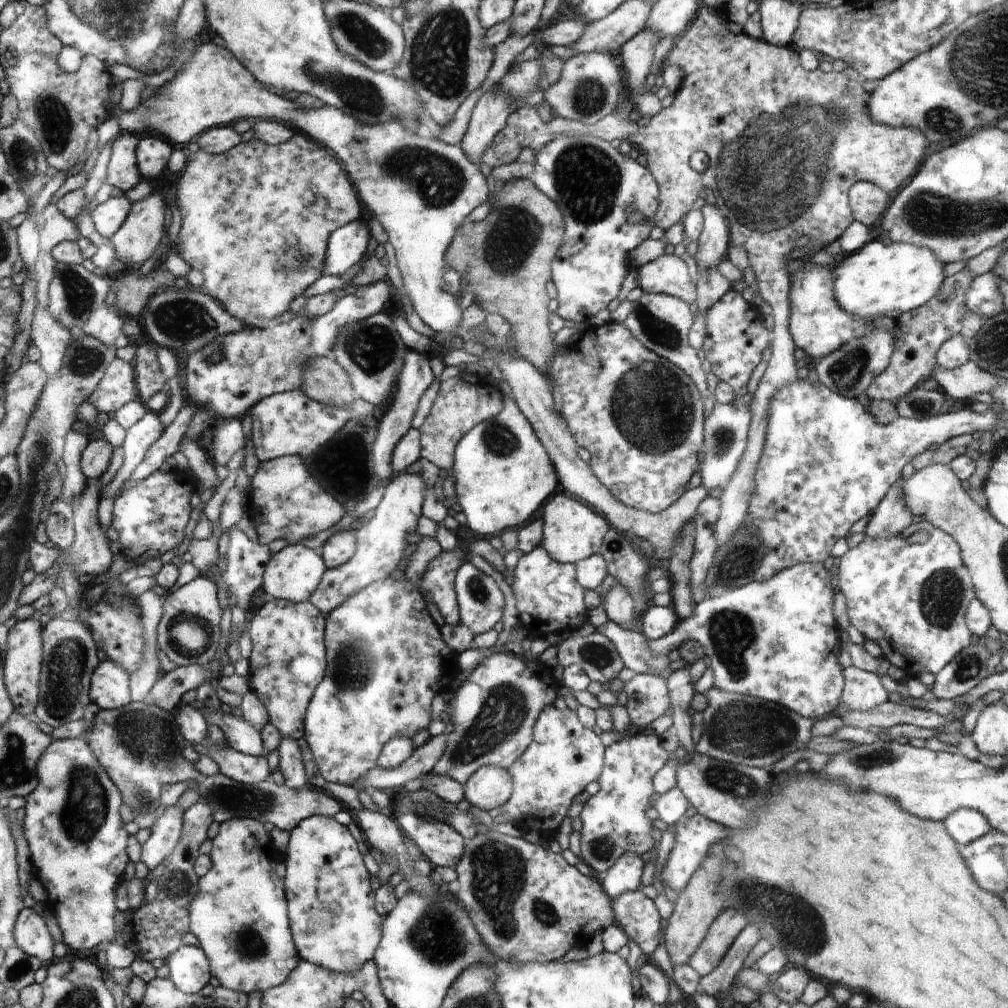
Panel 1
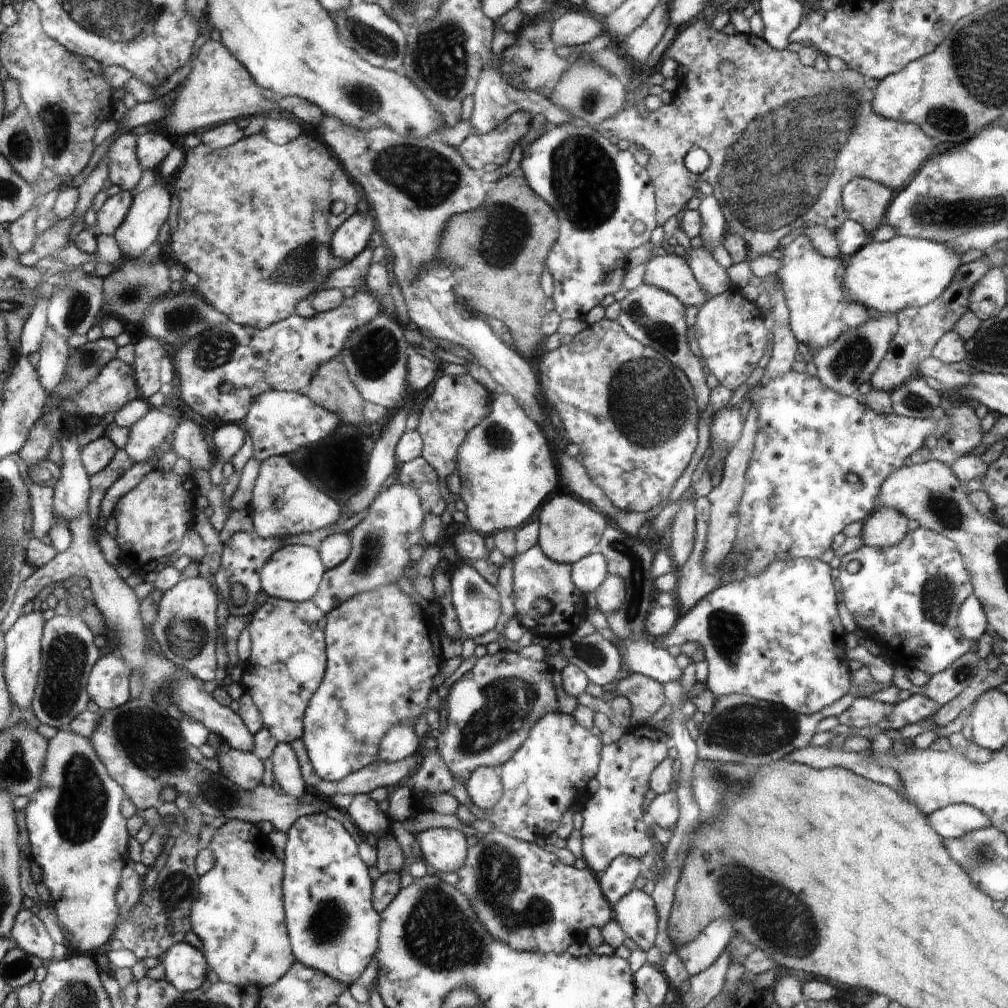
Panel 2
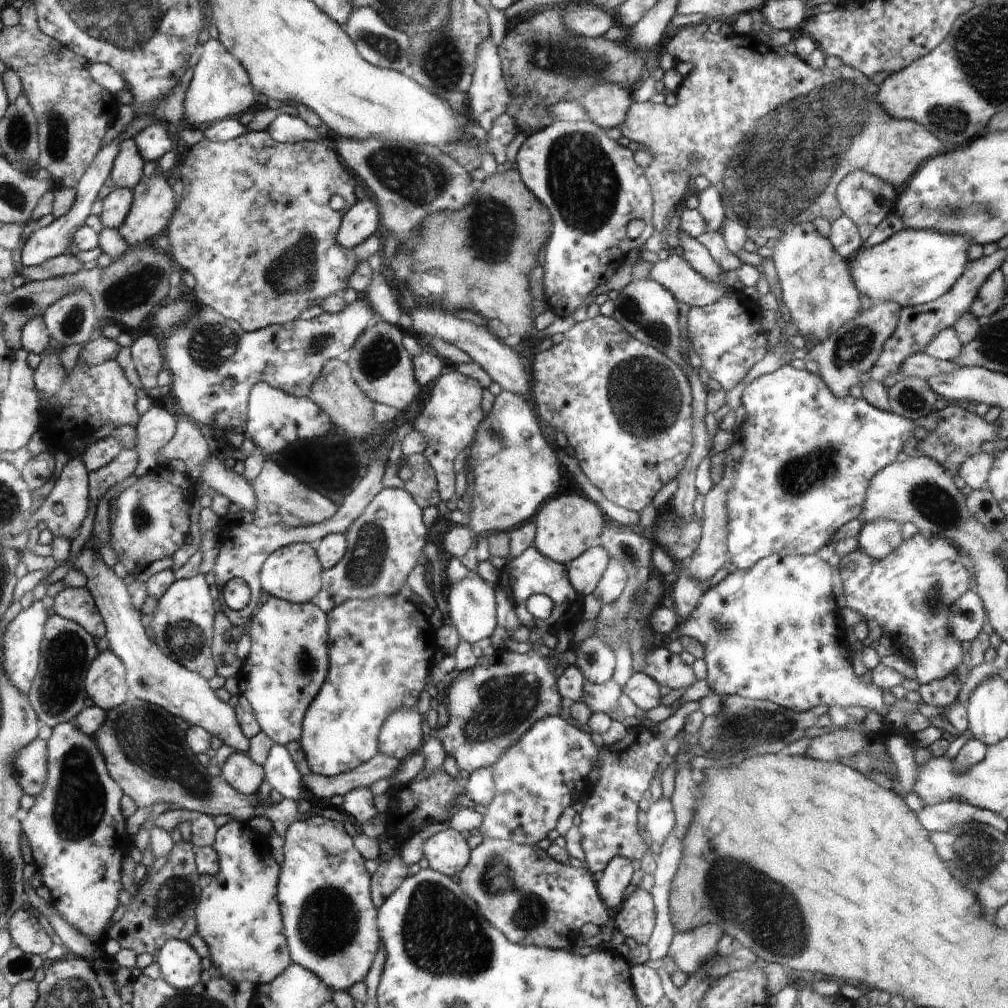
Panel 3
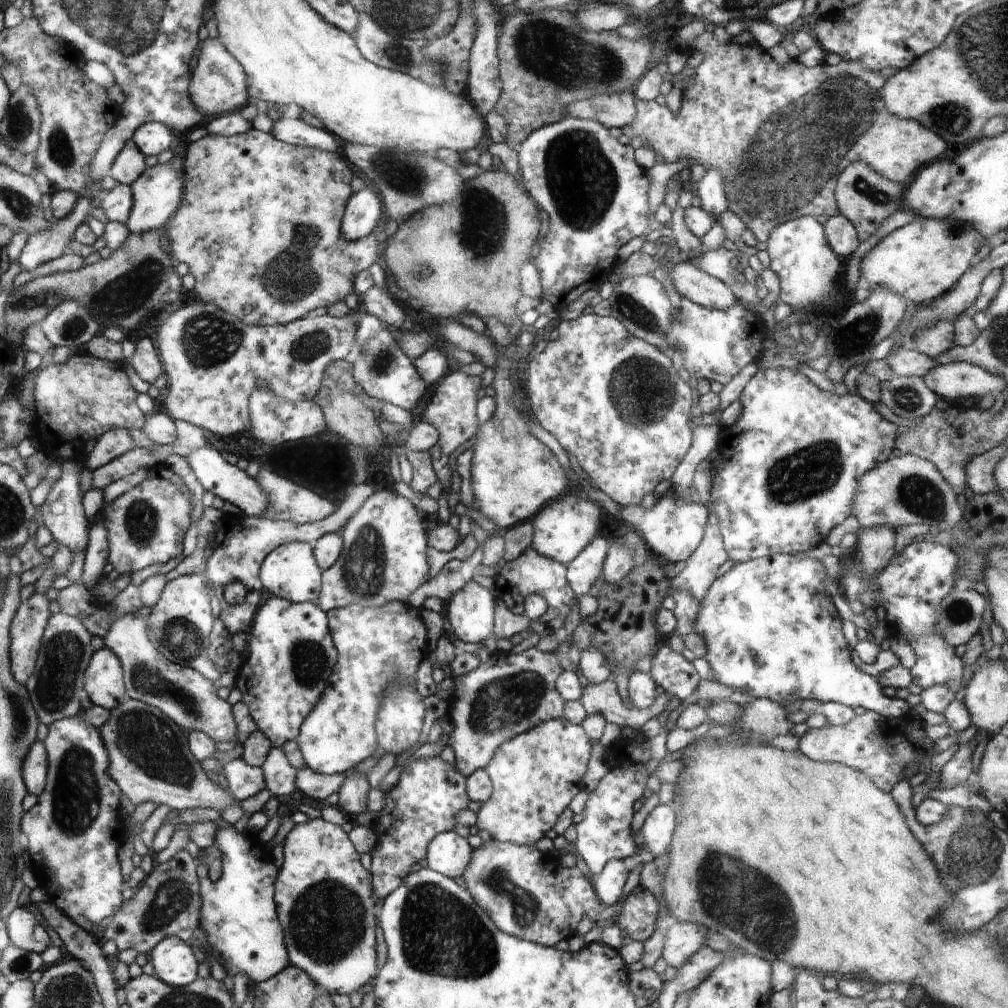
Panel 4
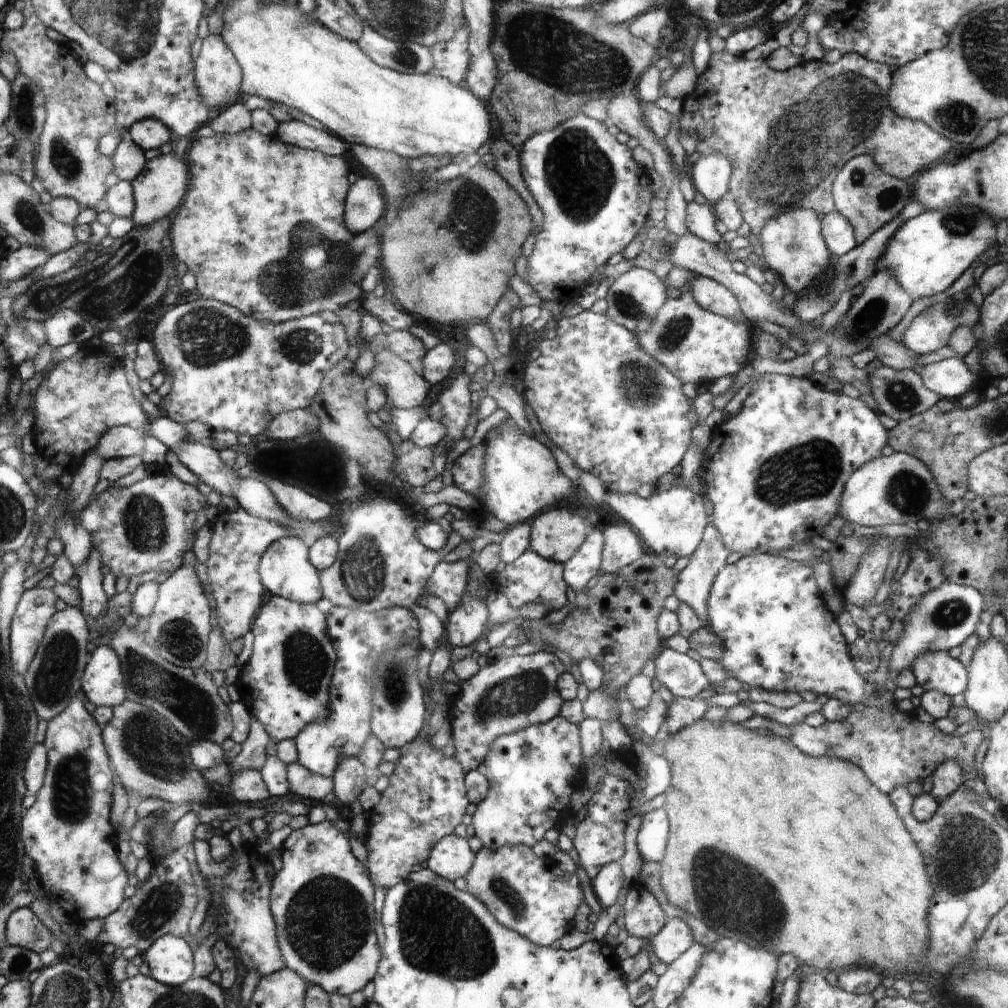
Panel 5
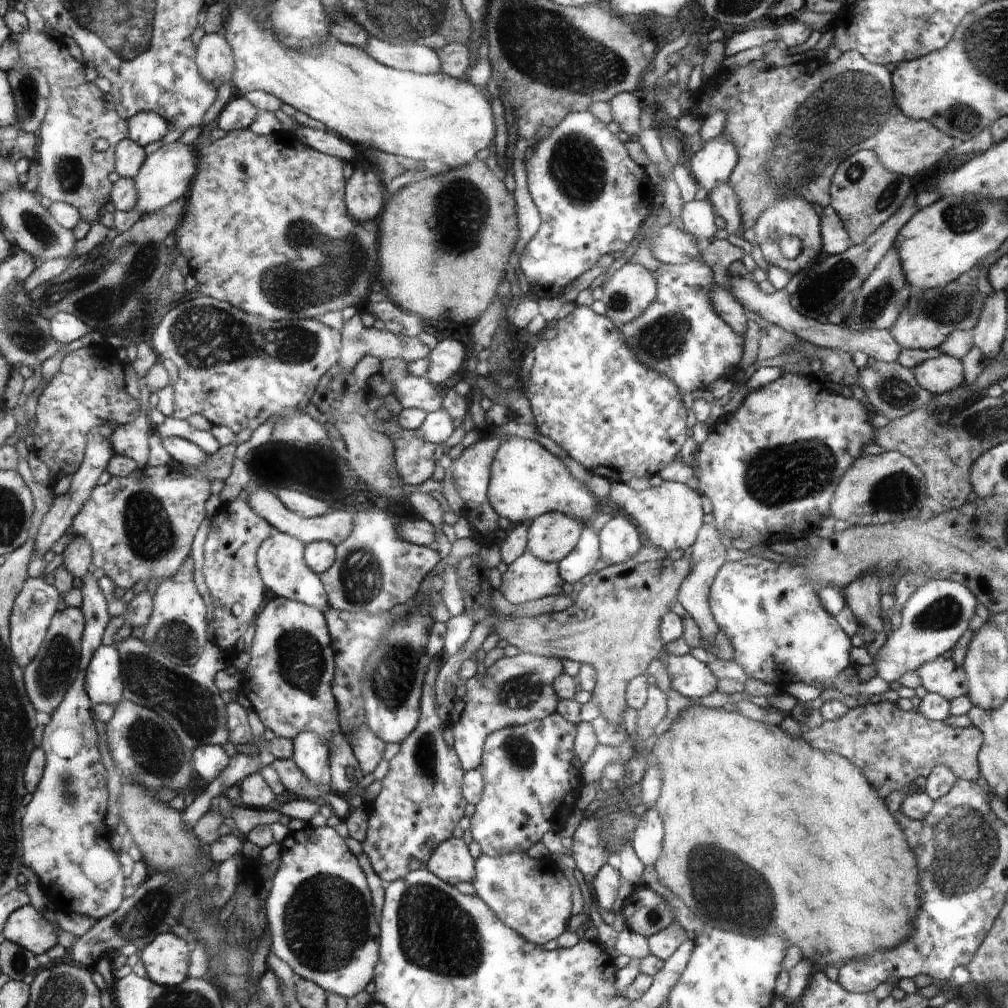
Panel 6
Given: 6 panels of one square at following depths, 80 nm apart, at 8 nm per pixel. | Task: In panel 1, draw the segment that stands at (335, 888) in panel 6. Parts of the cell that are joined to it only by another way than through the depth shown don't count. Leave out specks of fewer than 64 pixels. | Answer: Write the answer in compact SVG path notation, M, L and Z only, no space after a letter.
M314 815L301 820L291 830L289 841L287 842L287 849L283 855L287 862L287 897L288 906L290 907L291 931L294 935L295 945L299 949L299 955L302 960L307 960L312 964L323 966L325 969L334 972L356 972L358 969L362 968L366 962L374 958L376 949L379 948L378 942L381 941L380 930L383 930L383 928L380 928L380 926L383 926L382 916L380 916L379 911L374 910L374 892L372 892L372 888L370 888L370 874L368 874L368 870L364 868L364 862L362 862L362 856L360 856L360 852L358 852L356 840L350 836L350 832L348 832L346 825L338 823L333 818Z

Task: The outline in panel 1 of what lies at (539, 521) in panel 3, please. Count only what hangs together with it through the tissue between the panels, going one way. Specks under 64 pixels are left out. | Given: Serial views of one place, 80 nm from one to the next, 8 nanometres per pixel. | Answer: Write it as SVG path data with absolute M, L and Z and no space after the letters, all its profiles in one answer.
M564 490L556 493L554 498L548 499L540 515L544 521L542 547L548 551L548 554L554 560L561 563L575 565L580 560L598 553L604 540L604 535L610 528L602 520L602 516L592 512L588 506L582 504L582 501L578 502L578 500L574 500L574 497L566 496Z

